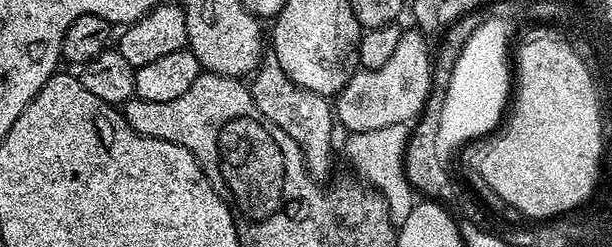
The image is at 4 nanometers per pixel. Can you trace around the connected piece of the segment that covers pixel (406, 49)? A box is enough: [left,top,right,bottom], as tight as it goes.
[333,29,433,132]

